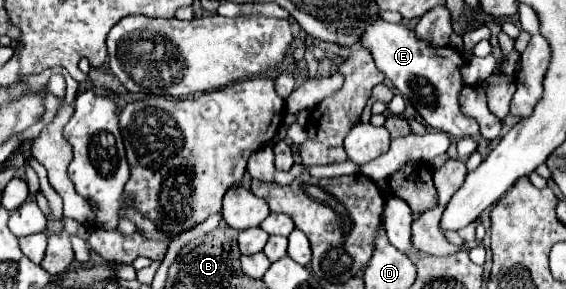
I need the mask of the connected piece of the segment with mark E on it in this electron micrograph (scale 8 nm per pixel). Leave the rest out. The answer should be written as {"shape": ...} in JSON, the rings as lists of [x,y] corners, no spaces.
{"shape":[[[379,20],[363,34],[361,44],[373,52],[377,68],[395,84],[395,88],[415,106],[417,114],[435,130],[441,132],[471,132],[469,136],[479,136],[479,124],[475,118],[461,112],[459,96],[465,88],[461,66],[465,64],[459,50],[451,46],[431,46],[417,34],[401,24],[389,24]]]}

